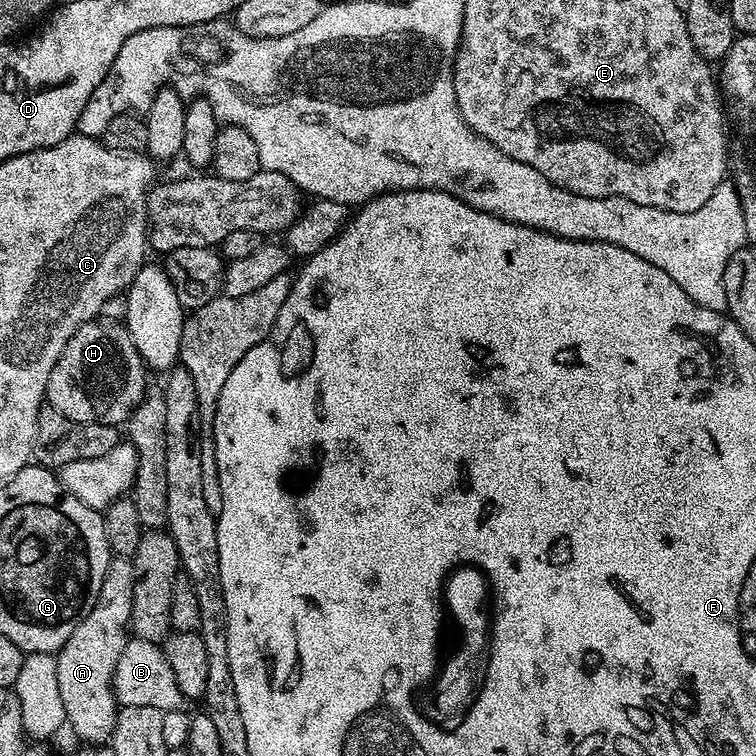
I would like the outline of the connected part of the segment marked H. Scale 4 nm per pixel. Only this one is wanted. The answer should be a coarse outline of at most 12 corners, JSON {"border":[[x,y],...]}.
{"border":[[123,323],[74,330],[46,403],[120,426],[150,387]]}

